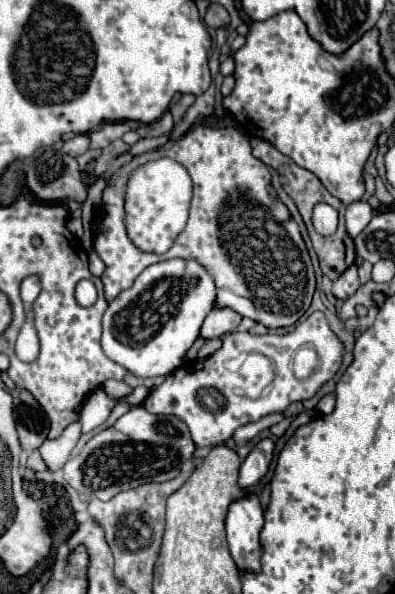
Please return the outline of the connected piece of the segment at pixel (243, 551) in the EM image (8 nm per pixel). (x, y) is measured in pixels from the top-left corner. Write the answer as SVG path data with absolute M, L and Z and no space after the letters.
M249 492L243 498L231 502L225 528L235 564L243 570L259 572L259 532L263 528L263 508L259 504L257 494Z

